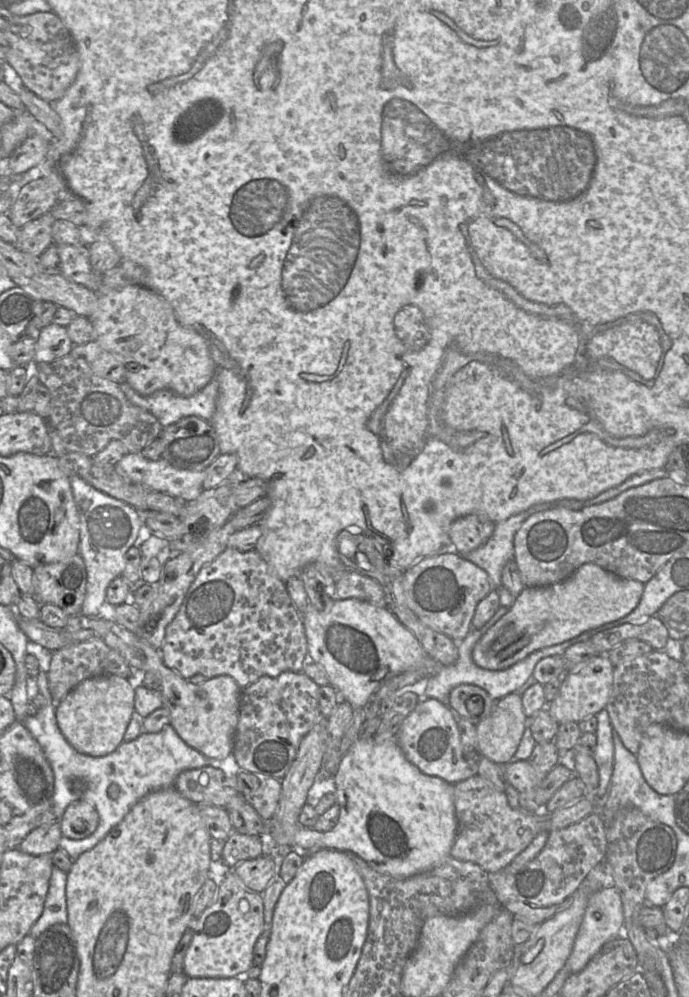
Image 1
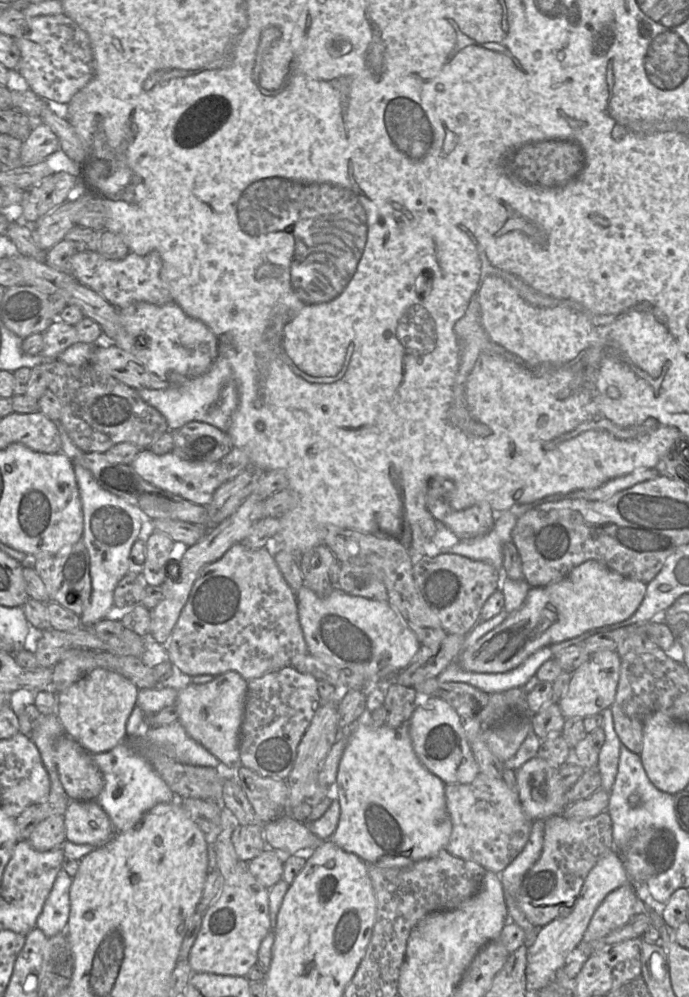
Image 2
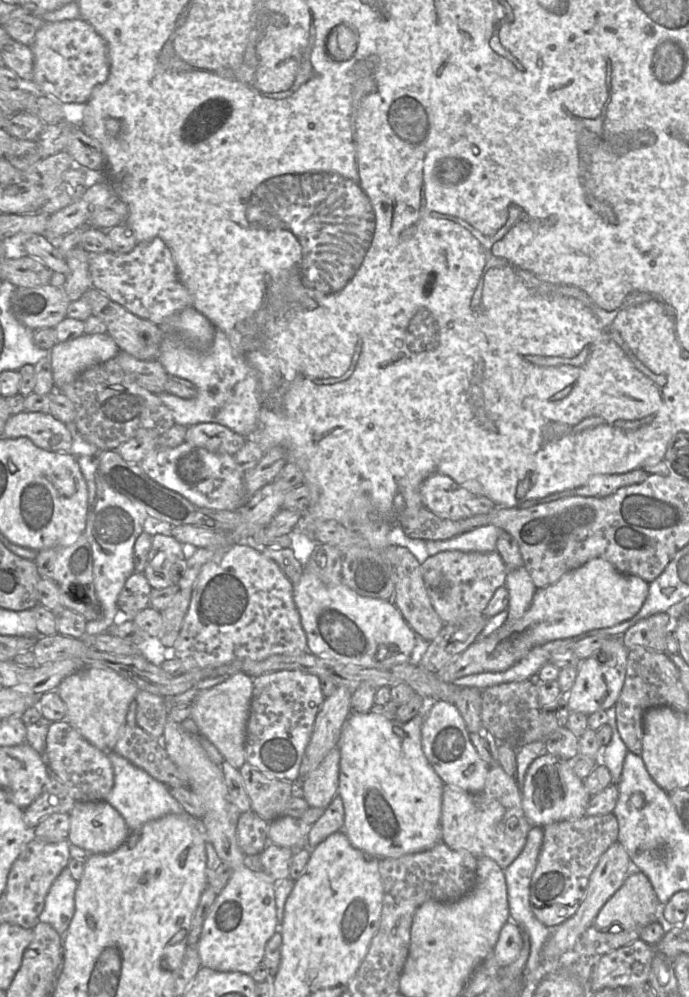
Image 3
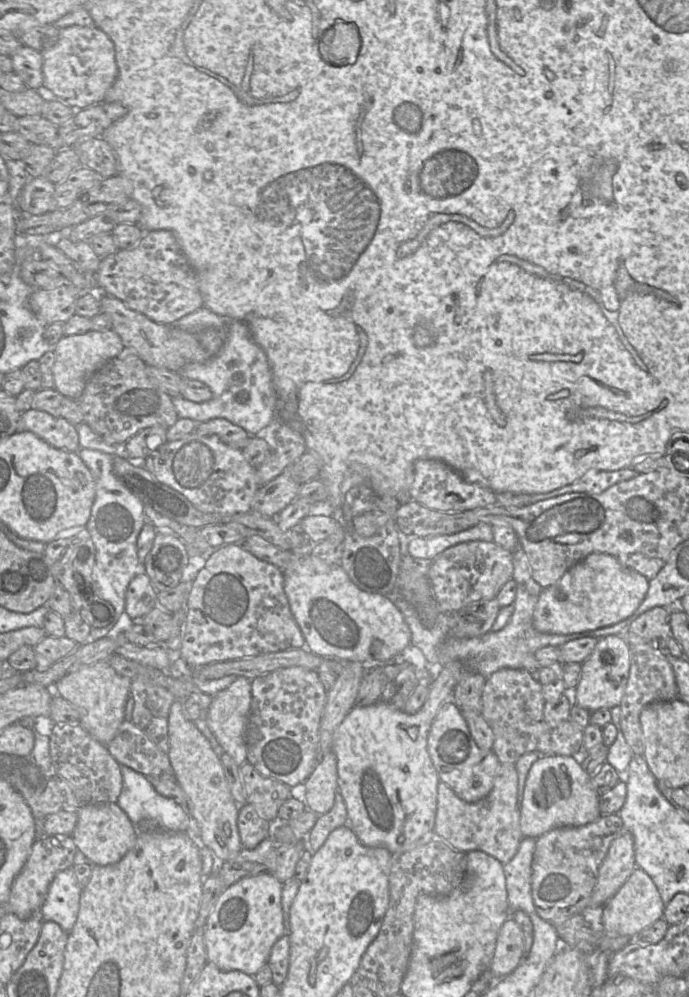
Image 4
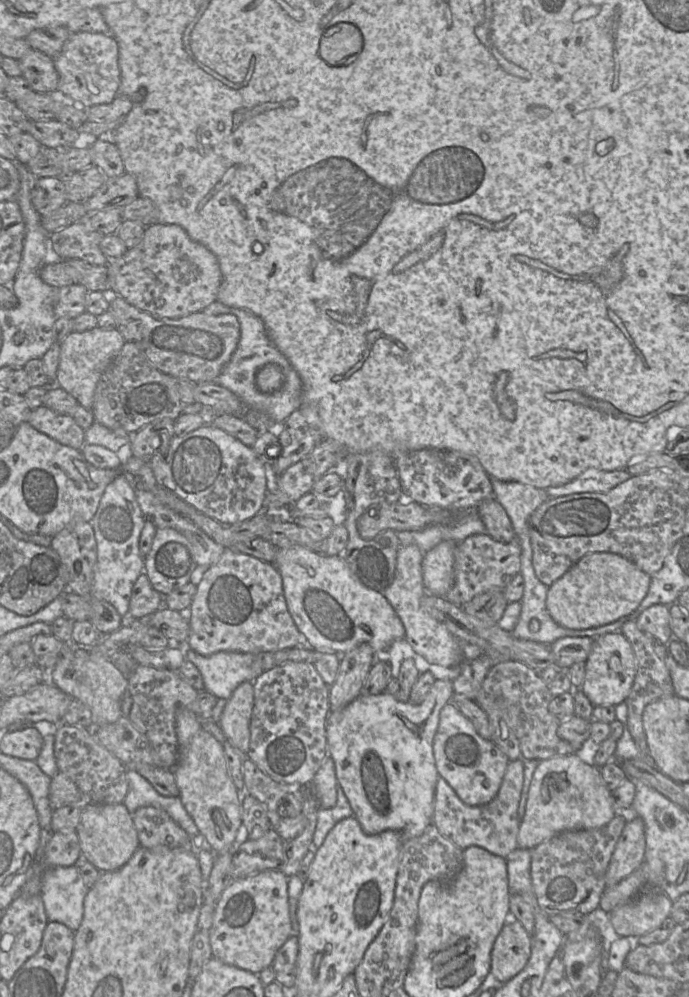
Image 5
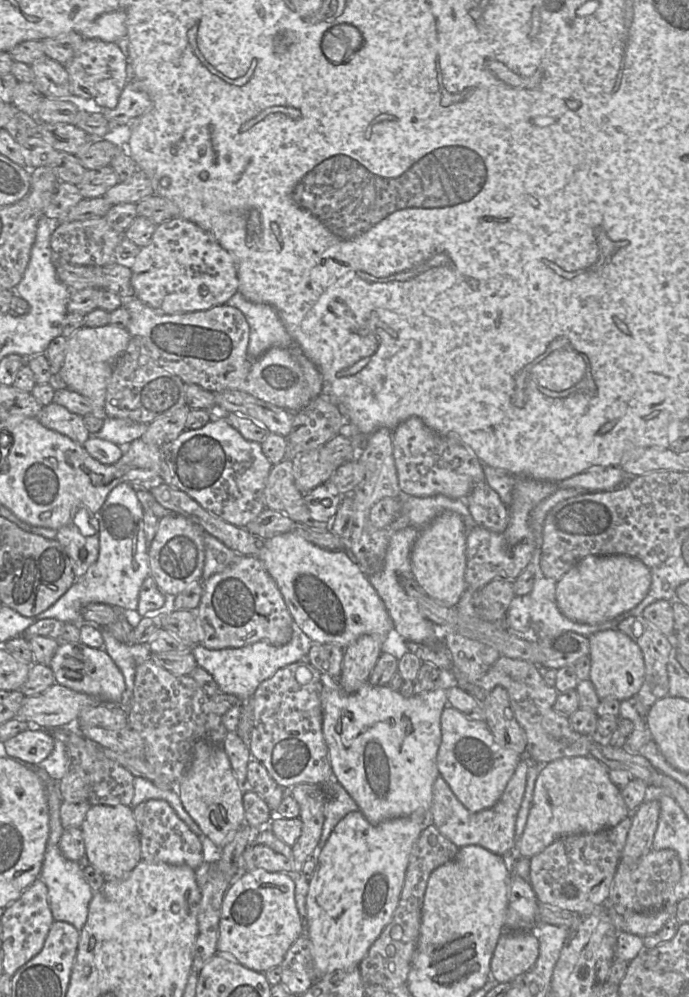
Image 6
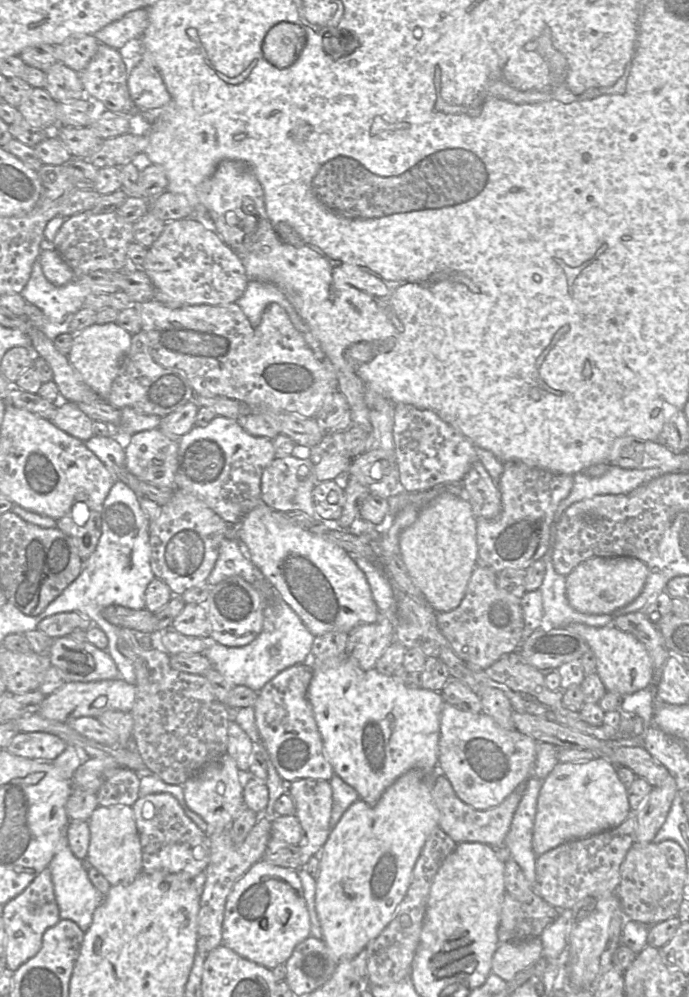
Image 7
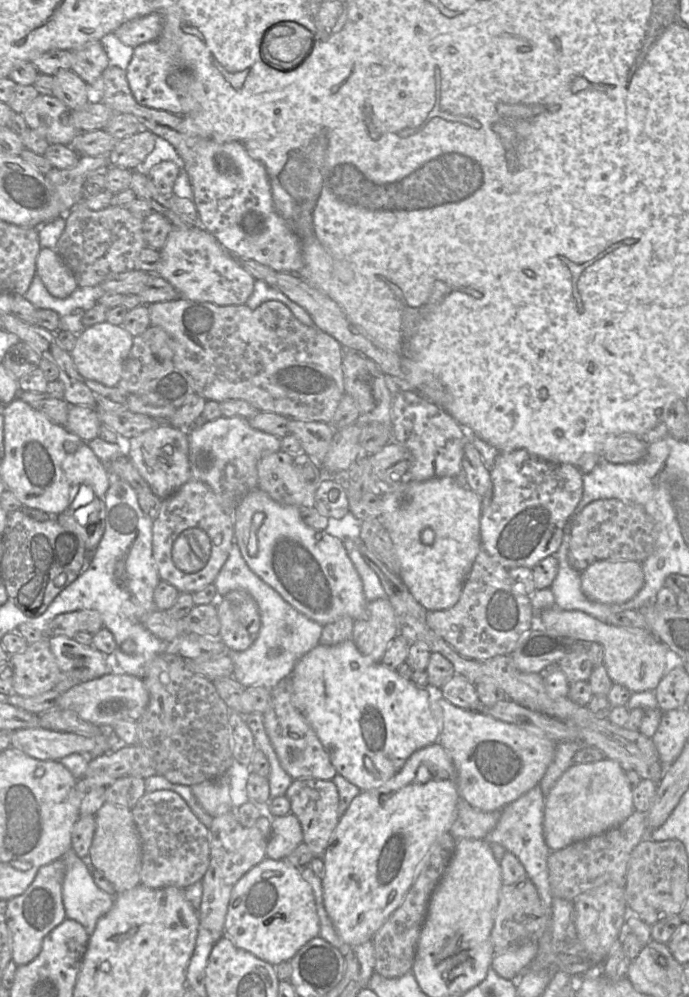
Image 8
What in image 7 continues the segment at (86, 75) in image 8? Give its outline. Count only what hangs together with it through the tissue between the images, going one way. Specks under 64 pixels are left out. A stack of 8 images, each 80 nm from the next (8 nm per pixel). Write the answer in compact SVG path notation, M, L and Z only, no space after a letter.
M85 34L68 37L62 43L53 46L58 62L79 73L96 54L99 44L94 35Z

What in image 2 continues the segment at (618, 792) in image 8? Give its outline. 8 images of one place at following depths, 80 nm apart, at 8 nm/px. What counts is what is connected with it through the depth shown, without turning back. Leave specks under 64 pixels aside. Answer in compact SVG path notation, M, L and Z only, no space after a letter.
M534 757L515 770L519 801L531 820L545 820L565 809L565 788L558 768Z

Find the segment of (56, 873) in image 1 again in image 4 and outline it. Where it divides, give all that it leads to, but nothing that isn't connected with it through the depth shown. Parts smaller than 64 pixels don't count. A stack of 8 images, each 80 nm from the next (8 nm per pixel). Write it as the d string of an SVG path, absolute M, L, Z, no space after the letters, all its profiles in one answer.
M72 867L59 871L40 908L43 921L53 921L69 933L78 917L82 889Z

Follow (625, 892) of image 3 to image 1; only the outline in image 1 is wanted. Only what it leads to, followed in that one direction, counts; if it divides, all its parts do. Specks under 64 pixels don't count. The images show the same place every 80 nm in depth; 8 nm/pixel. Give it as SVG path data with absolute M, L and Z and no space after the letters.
M614 886L604 887L589 898L580 928L575 938L572 952L565 967L571 974L583 970L602 947L623 933L624 914L621 896Z

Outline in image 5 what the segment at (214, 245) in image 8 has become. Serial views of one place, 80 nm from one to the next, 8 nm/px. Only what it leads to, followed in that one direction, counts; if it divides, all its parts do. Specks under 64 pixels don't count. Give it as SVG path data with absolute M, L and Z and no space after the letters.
M156 223L145 228L143 239L122 256L107 262L112 295L119 295L129 304L159 319L176 319L202 311L217 301L222 273L217 257L204 245L192 240L176 224Z

